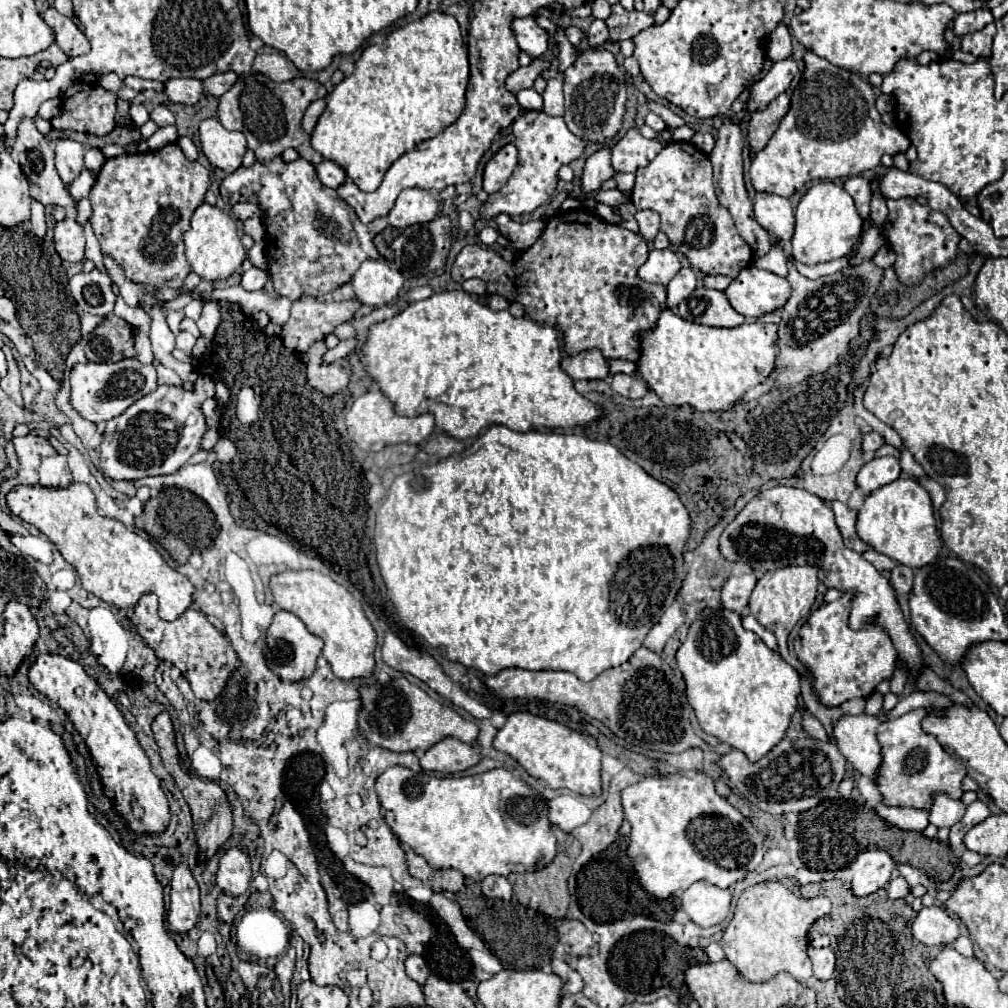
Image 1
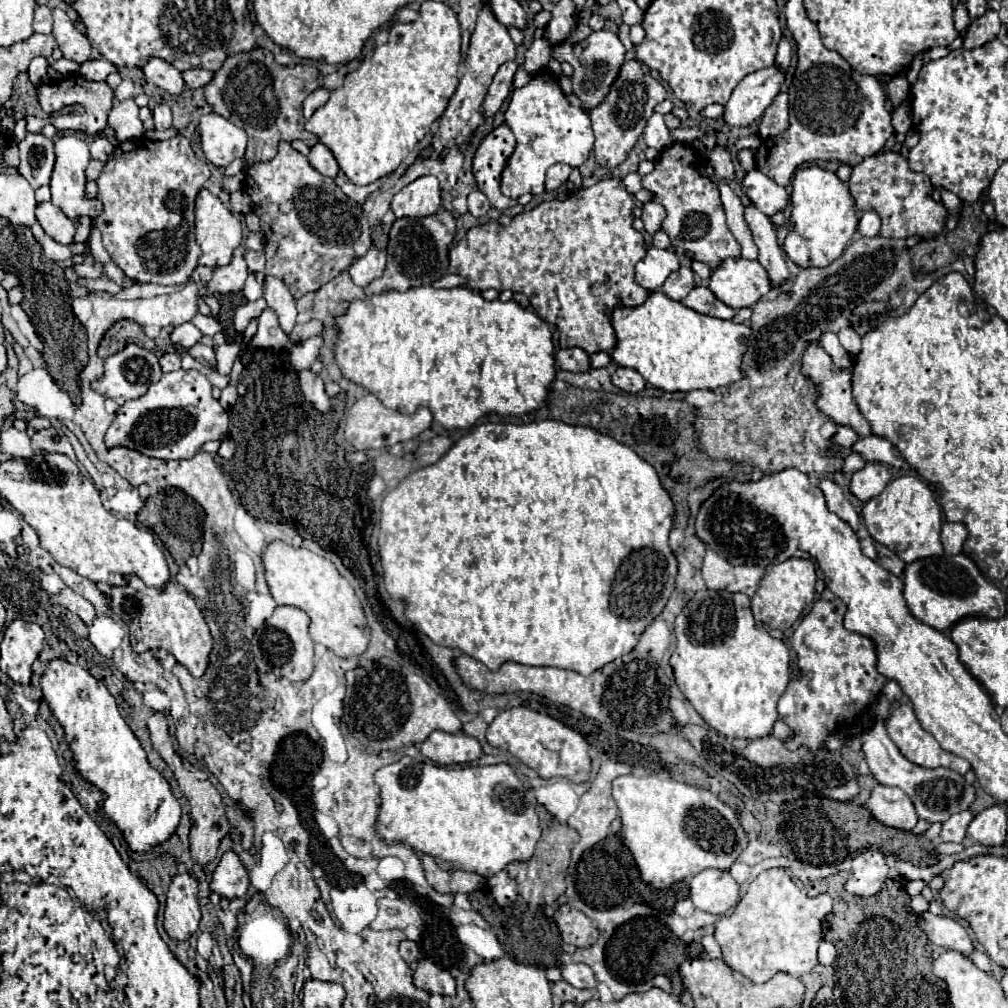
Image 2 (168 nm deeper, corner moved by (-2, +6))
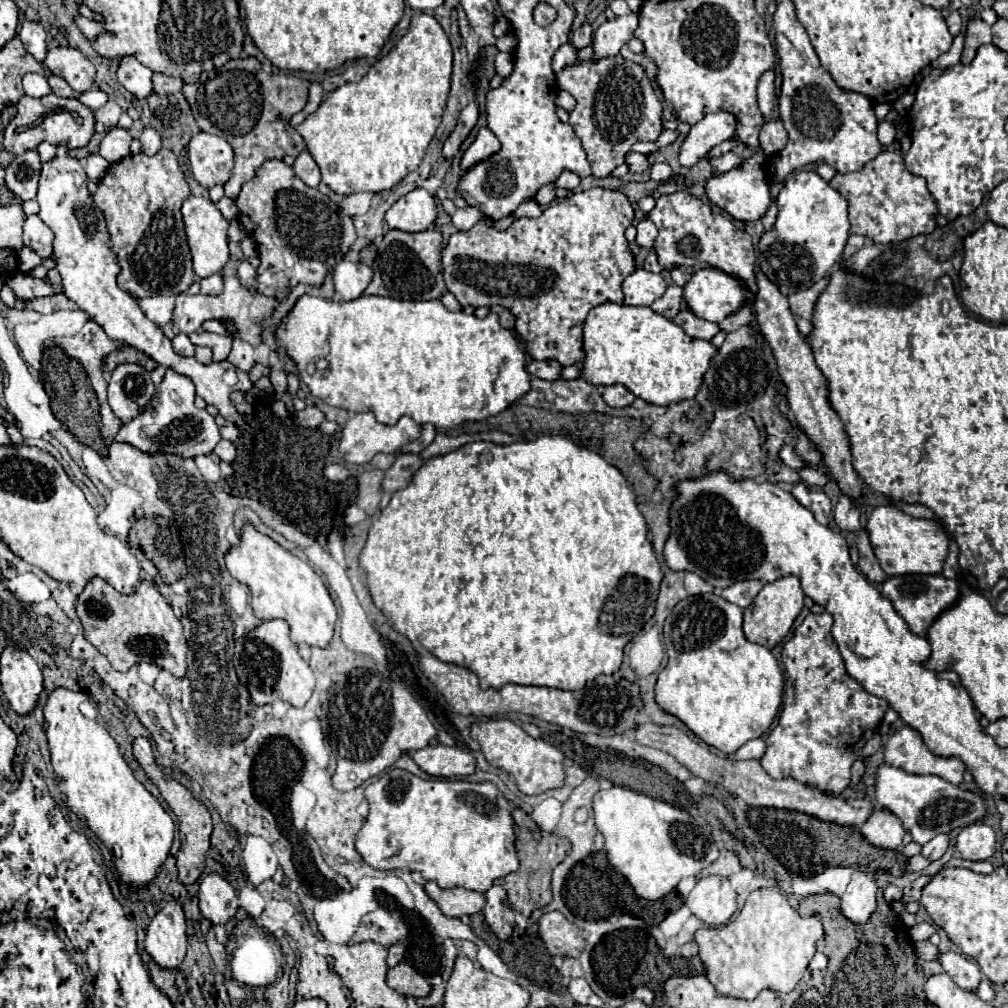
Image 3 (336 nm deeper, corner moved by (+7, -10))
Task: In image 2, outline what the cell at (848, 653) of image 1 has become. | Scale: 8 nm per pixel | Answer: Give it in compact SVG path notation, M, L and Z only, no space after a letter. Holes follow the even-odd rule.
M839 598L831 602L817 600L793 634L791 644L797 652L797 670L801 678L789 682L777 704L779 718L795 730L795 738L785 740L789 750L799 746L819 750L837 724L855 722L873 704L887 682L887 678L877 672L875 642L869 636L849 632L843 626L845 612L847 606Z

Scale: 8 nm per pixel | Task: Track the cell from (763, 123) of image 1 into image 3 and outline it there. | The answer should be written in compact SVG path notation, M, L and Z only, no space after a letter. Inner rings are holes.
M772 120L762 126L760 146L762 146L764 154L768 154L768 156L778 154L786 146L786 142L788 142L788 132L780 120Z

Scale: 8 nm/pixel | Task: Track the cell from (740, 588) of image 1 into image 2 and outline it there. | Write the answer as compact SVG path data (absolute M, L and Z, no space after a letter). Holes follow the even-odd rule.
M737 566L735 582L727 586L727 592L743 592L747 596L753 596L755 590L759 588L763 574L765 574L765 570L759 566Z

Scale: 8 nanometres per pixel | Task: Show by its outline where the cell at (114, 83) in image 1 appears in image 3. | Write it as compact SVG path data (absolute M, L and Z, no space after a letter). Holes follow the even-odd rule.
M92 88L92 90L84 92L84 94L80 94L78 100L80 100L84 106L88 106L90 110L98 110L98 108L102 108L102 106L108 102L108 96L106 96L106 92L102 92L100 88Z

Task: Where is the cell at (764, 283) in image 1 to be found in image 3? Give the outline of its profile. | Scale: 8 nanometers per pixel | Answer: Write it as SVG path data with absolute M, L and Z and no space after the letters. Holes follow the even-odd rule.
M704 268L686 282L684 300L698 318L720 322L744 306L748 292L738 278L716 268Z

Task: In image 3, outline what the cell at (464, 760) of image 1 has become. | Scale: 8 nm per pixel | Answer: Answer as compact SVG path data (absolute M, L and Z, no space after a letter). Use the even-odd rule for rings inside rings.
M430 744L422 750L412 752L414 762L432 776L468 776L476 770L474 754L460 750L458 746L444 746L444 744Z

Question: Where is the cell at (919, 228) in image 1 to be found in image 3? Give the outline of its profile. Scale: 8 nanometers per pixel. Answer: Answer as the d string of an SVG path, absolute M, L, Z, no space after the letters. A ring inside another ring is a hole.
M882 150L872 162L858 172L836 172L830 186L848 200L850 232L870 238L878 244L902 242L918 234L930 234L936 228L938 206L926 188L922 176L914 176L906 170L904 158L898 152Z

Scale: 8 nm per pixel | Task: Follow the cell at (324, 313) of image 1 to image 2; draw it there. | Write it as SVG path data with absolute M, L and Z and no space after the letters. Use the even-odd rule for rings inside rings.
M439 208L435 214L425 218L399 218L391 226L389 246L387 246L387 268L381 278L373 280L365 288L365 296L397 290L405 292L417 286L429 286L439 280L449 266L449 246L455 238L455 218L445 208Z

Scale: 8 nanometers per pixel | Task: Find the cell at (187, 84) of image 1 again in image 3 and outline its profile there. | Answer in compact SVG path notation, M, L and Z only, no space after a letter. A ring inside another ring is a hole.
M124 56L120 60L120 64L116 68L116 76L118 76L118 82L128 92L132 92L136 98L146 98L154 92L150 68L146 68L138 60L134 60L134 56Z

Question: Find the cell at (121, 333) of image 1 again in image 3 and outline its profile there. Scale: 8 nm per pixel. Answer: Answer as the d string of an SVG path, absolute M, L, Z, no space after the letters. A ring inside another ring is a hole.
M122 346L118 350L114 350L106 362L104 362L104 370L110 374L118 364L126 364L126 362L134 362L134 364L140 364L144 366L146 370L154 370L158 364L154 364L154 360L150 360L150 356L146 356L144 352L138 352L136 348L130 348L130 346Z

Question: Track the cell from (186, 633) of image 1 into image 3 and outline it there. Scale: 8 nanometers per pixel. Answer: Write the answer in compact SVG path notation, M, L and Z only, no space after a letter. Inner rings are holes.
M94 578L76 600L76 614L84 626L84 638L108 658L114 670L126 672L134 664L152 662L182 678L186 674L186 638L172 606L162 598L154 584L142 580L132 594L120 594L106 580Z

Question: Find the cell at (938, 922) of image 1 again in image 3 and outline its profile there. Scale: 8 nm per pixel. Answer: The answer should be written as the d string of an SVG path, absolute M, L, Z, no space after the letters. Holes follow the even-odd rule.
M946 952L938 956L938 962L942 964L944 972L962 988L968 992L976 992L982 982L982 972L976 962L970 958L958 954L958 952Z

